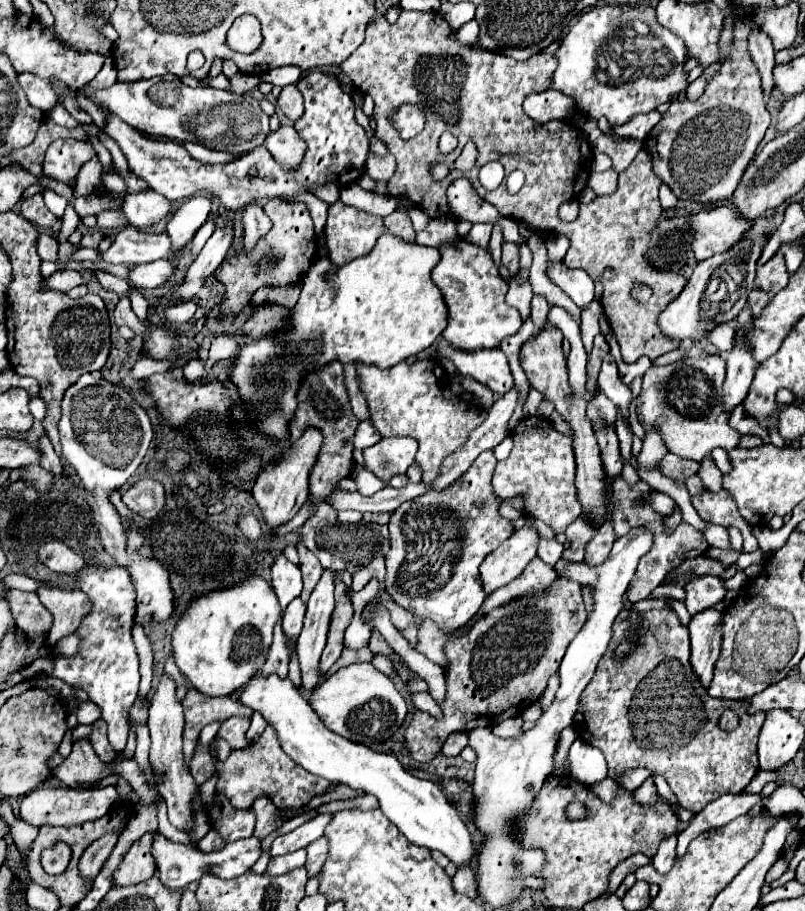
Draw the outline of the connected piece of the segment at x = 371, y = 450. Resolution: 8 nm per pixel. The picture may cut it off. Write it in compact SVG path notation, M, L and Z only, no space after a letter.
M409 436L381 438L377 444L363 450L363 466L383 482L389 482L397 474L405 474L415 462L417 440Z

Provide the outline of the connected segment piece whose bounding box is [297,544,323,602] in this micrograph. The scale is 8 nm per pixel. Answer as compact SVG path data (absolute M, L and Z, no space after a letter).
M297 544L297 552L299 552L299 568L303 572L303 592L301 592L301 600L307 602L309 596L311 596L311 590L315 588L315 584L318 583L323 571L319 560L315 557L315 554L305 548L303 544Z

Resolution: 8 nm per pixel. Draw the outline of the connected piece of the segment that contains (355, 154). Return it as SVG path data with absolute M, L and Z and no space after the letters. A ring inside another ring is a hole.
M321 70L305 72L297 82L297 88L305 98L305 112L293 126L305 140L307 150L297 168L291 170L279 166L279 162L269 154L265 146L257 146L255 150L241 154L225 164L205 164L193 160L181 144L169 142L167 138L145 138L145 134L137 134L137 130L129 128L127 122L121 122L121 118L113 118L105 106L99 106L99 110L105 114L105 132L121 146L129 168L145 178L151 190L163 194L169 200L183 200L195 194L211 194L217 196L227 210L239 212L245 210L245 206L251 202L279 196L295 198L301 192L309 192L311 186L321 186L327 182L343 188L351 182L357 182L365 172L365 162L369 156L367 136L355 120L355 106L351 96L339 88L335 78L329 78ZM251 168L257 170L257 176L249 176Z

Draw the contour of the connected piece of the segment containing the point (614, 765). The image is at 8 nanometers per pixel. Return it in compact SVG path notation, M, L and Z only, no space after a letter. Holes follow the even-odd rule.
M621 610L621 614L617 616L617 622L613 624L613 638L609 642L609 650L605 650L605 658L601 658L601 662L597 664L595 676L581 694L577 714L573 716L573 730L577 732L577 738L597 746L603 752L611 778L619 780L627 770L647 768L653 774L663 776L671 786L671 792L677 796L679 804L691 812L701 812L709 802L717 800L723 794L741 792L759 770L757 734L765 714L749 714L749 700L725 702L707 694L707 688L701 686L701 680L697 678L697 674L693 674L693 668L689 666L689 632L685 626L679 624L675 612L645 612L645 632L641 634L643 638L631 652L631 658L615 662L613 650L617 646L617 636L623 636L629 628L627 616L627 610ZM725 708L731 708L739 716L739 726L731 732L723 732L717 726L717 720Z

